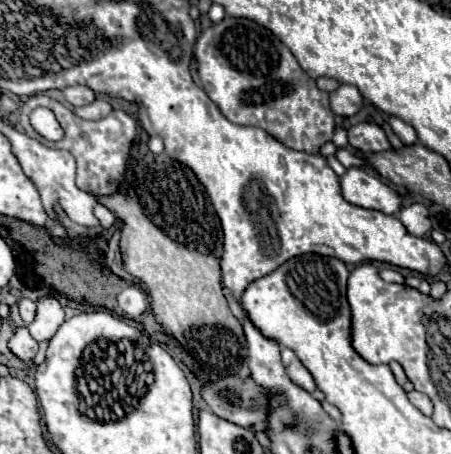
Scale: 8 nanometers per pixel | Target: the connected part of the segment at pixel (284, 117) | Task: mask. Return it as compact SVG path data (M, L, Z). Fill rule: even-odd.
M225 16L197 38L195 54L203 90L233 124L263 128L289 148L309 154L319 154L319 148L333 138L329 94L315 86L289 48L267 28L253 20Z

